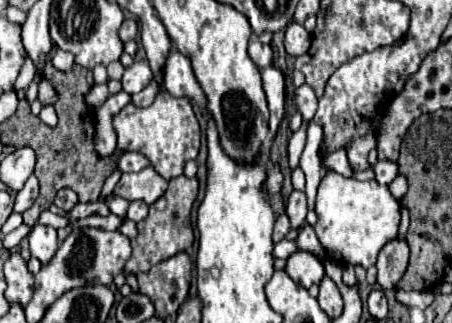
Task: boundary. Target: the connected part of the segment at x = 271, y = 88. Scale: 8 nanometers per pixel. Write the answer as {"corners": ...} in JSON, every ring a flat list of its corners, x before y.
{"corners":[[268,66,262,70,262,86,270,108,270,132,276,134,278,124,284,116,284,76,278,68]]}

